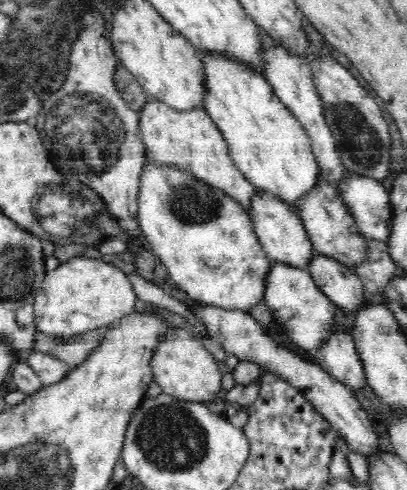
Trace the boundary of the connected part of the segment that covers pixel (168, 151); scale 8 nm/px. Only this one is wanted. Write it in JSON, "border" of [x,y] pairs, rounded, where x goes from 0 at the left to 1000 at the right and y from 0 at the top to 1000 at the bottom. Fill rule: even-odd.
{"border":[[[366,200],[342,231],[342,261],[356,298],[359,327],[437,343],[479,359],[514,380],[541,384],[570,402],[609,435],[612,416],[629,396],[627,382],[607,367],[568,324],[560,292],[504,218],[442,227],[403,210],[403,204]]]}

